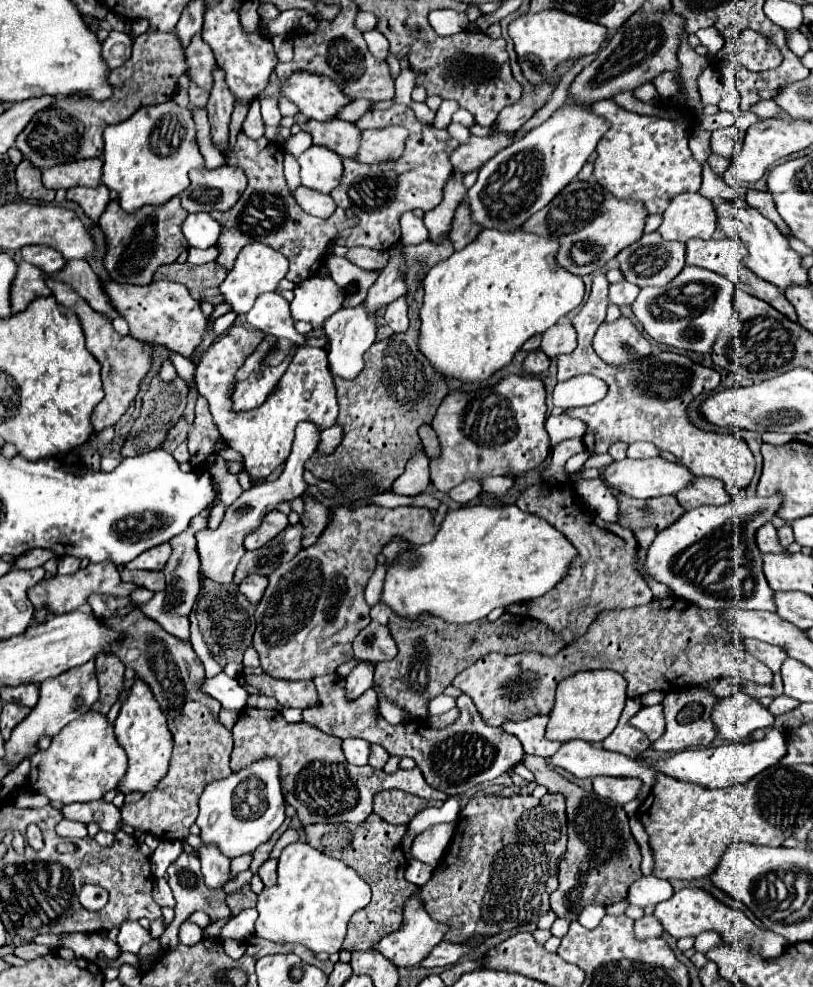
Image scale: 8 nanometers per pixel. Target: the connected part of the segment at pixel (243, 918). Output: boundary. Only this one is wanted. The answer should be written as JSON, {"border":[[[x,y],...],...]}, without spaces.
{"border":[[[255,909],[241,911],[239,915],[231,917],[219,931],[219,939],[235,939],[235,941],[247,941],[253,935],[253,923],[257,919]]]}

